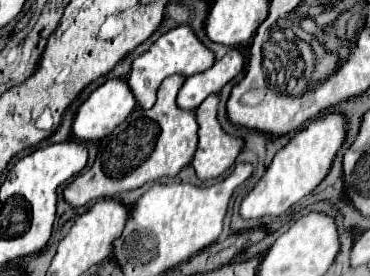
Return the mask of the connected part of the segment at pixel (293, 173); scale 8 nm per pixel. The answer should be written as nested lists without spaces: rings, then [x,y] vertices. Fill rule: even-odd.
[[[340,113],[324,115],[312,121],[304,131],[296,133],[272,159],[270,167],[262,175],[262,179],[254,185],[254,189],[244,197],[240,205],[242,219],[256,219],[264,215],[282,215],[286,213],[296,201],[312,193],[318,183],[328,175],[332,161],[342,147],[346,137],[346,121]]]

